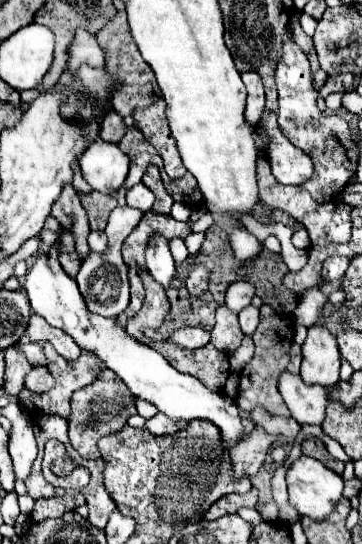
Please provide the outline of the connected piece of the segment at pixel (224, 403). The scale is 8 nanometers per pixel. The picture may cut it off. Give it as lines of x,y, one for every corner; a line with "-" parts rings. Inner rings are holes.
52,248
48,254
40,256
36,264
26,274
24,290
30,298
30,306
36,314
40,314
50,326
64,330
70,334
80,348
94,350
106,362
106,366
120,376
120,380
130,388
132,394
152,402
162,414
176,418
176,420
210,420
220,428
222,440
228,444
228,448
238,446
244,440
244,424
238,412
238,406
232,398
212,392
206,388
200,380
196,380
190,374
182,374
176,368
172,368
160,352
156,352
150,346
144,346
130,338
124,328
116,326
114,318
102,318
94,312
90,312
82,300
82,294
76,286
76,280
66,276
62,266
58,264
58,254

